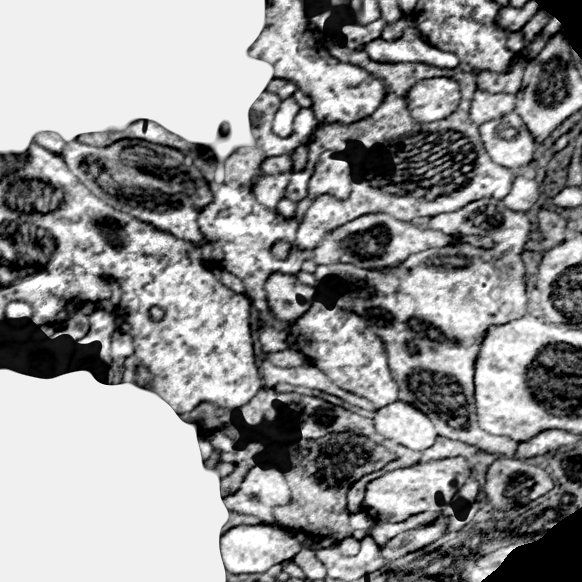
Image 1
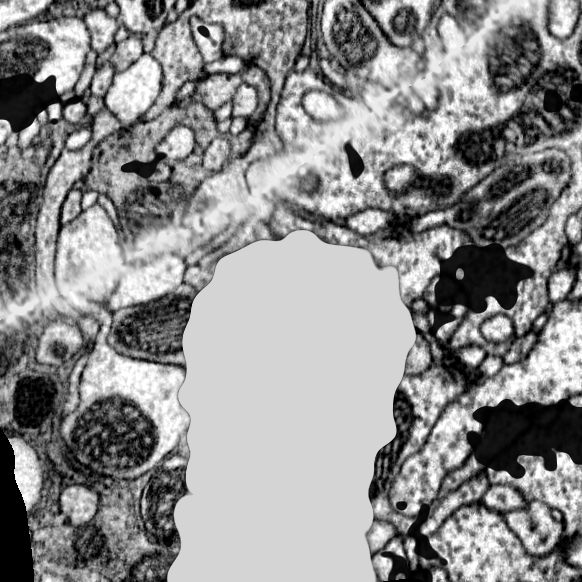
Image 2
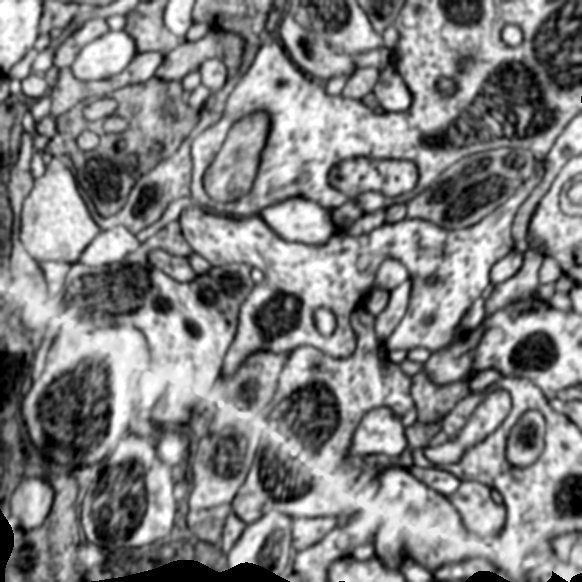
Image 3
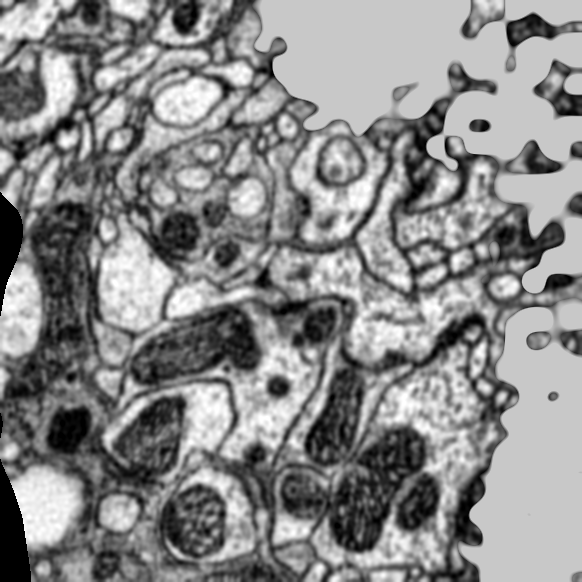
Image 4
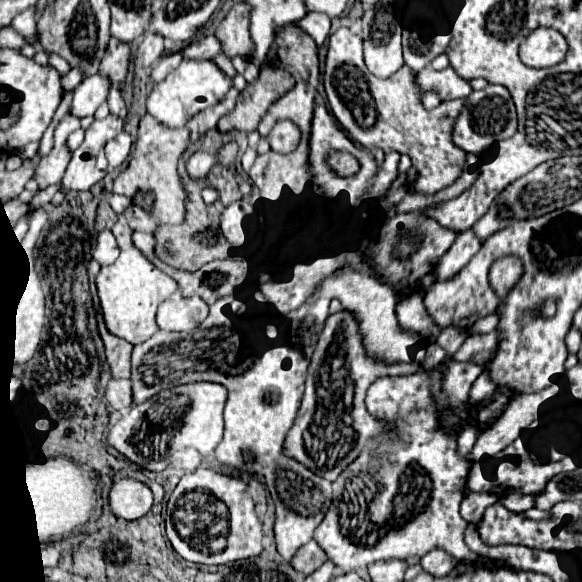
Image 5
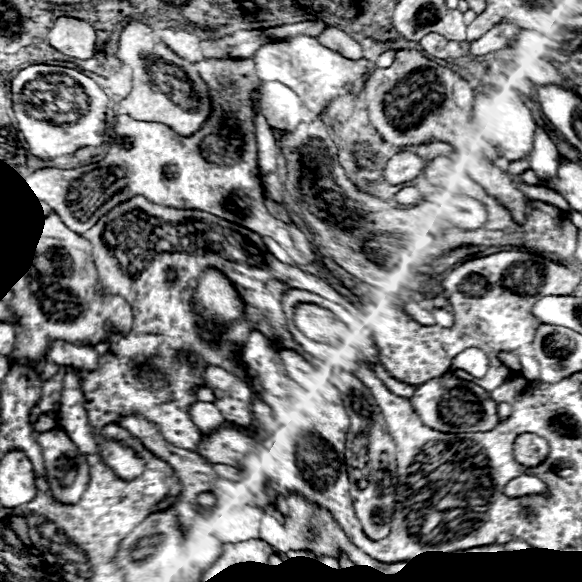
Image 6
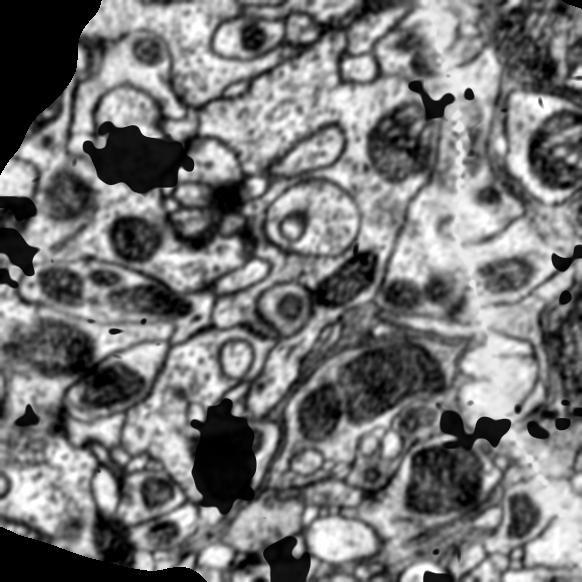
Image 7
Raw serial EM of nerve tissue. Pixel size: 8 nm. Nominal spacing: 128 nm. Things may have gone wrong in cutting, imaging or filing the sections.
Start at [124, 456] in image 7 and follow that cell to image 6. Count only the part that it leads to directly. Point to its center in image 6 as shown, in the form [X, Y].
[530, 367]

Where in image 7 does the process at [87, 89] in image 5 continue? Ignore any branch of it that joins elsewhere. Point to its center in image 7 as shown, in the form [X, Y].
[521, 581]

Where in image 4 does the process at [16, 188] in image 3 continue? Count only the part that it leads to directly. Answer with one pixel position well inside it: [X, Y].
[95, 249]

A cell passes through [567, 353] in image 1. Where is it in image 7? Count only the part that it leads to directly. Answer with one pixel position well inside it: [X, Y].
[503, 268]

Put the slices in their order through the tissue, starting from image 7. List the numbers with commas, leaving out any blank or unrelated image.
7, 6, 5, 4, 3, 2, 1

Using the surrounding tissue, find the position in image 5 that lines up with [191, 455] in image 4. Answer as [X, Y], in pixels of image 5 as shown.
[188, 460]

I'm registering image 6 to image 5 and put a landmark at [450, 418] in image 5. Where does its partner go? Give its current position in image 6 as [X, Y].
[148, 357]

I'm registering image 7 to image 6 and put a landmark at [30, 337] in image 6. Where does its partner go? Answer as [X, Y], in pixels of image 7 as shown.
[372, 22]

